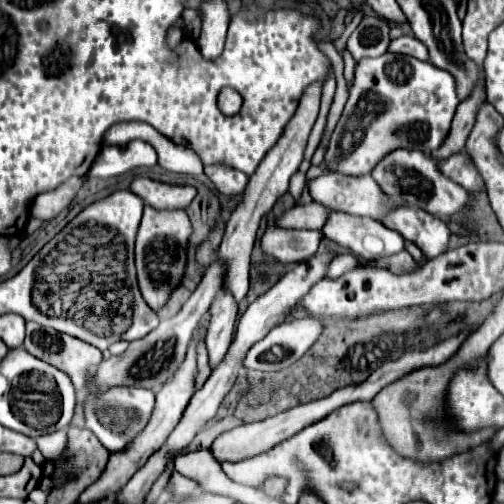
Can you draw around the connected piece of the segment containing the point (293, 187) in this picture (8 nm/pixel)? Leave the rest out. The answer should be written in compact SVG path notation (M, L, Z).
M296 171L296 175L292 175L288 193L290 193L294 199L298 199L300 193L302 193L302 189L304 189L304 185L306 185L306 175L304 175L302 171Z

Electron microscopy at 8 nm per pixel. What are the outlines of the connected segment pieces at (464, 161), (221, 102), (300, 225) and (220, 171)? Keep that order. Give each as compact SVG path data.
M462 151L462 153L456 153L452 155L450 159L446 161L440 161L438 163L438 169L450 177L452 181L456 181L458 185L462 185L464 189L468 191L478 191L478 189L484 189L484 183L472 163L472 159Z
M224 87L220 93L218 93L218 107L226 113L226 115L234 115L236 111L240 111L242 107L242 97L236 89L228 89Z
M320 203L294 205L292 209L286 209L280 217L276 217L274 223L282 229L322 229L328 213L330 209Z
M206 165L204 173L224 195L242 195L246 189L246 175L236 173L236 169L224 169L224 165Z

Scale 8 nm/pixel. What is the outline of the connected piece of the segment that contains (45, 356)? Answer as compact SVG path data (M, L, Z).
M26 323L26 339L24 349L34 357L52 363L54 367L68 373L76 389L84 387L86 371L90 367L100 365L102 353L72 335L58 331L44 331L38 323Z

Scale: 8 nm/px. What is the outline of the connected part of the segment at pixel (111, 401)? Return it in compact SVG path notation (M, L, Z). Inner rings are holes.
M140 387L106 389L104 393L100 393L100 397L84 395L82 401L84 401L86 427L98 437L98 441L110 453L126 449L126 445L144 429L154 409L154 393L150 389L140 389Z

